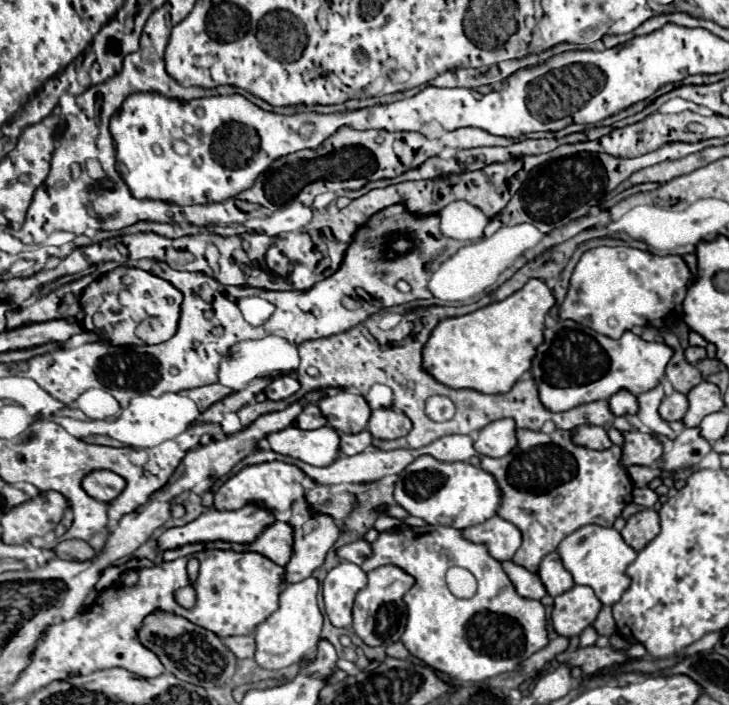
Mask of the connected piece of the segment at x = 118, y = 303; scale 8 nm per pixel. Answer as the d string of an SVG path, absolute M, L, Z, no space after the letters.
M117 267L115 271L111 271L111 273L107 273L107 275L103 275L99 281L95 281L91 287L99 287L99 293L95 291L95 297L101 297L99 299L99 307L103 307L103 317L109 317L109 325L115 329L119 323L123 325L123 329L121 329L121 341L117 341L117 337L115 337L115 341L113 343L135 343L135 345L155 345L155 343L163 343L163 341L167 341L167 339L171 339L173 335L175 335L175 331L177 331L177 323L179 323L179 313L181 313L181 303L183 303L183 293L179 291L179 289L175 289L169 281L165 281L165 279L161 279L161 277L157 277L157 275L153 275L153 273L147 273L147 271L141 271L141 269L133 269L133 267Z

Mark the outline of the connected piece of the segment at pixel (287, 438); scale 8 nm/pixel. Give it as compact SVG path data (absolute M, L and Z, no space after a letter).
M291 425L267 435L267 441L275 453L301 459L315 467L325 467L339 457L339 435L327 427L303 431Z

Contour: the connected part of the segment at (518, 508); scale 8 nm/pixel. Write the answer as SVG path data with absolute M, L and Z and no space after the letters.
M517 429L515 435L517 435L517 445L511 453L507 453L501 459L481 457L481 467L495 477L495 483L501 491L501 503L499 503L497 515L513 523L523 535L523 543L519 551L515 553L513 563L535 573L539 569L541 559L547 553L555 551L563 535L569 535L571 531L583 525L589 525L589 523L611 527L613 521L621 515L623 507L631 503L633 481L629 479L627 471L619 467L619 455L621 455L619 445L611 445L605 451L591 451L585 447L575 447L575 443L571 443L571 431L559 431L559 429L555 429L549 435L541 431L519 431Z

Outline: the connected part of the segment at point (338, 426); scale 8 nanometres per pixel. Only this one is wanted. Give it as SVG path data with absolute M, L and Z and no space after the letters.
M339 391L335 395L325 395L319 399L319 409L327 423L339 433L359 433L367 427L371 409L363 395L349 391Z

